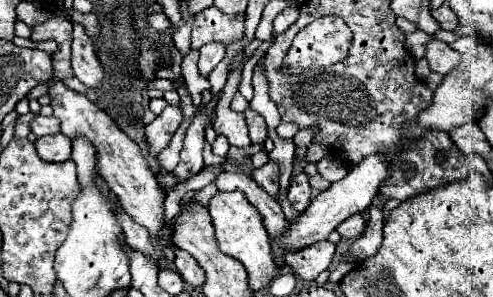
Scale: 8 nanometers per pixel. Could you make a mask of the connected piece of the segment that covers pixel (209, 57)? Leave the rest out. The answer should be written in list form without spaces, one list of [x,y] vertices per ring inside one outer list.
[[[203,45],[199,49],[201,57],[199,57],[199,73],[201,77],[209,77],[211,71],[215,69],[215,65],[225,57],[225,49],[221,49],[221,45]]]

